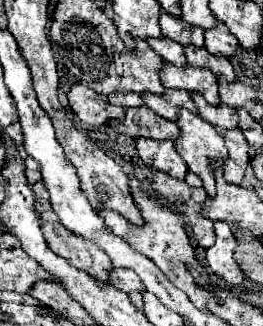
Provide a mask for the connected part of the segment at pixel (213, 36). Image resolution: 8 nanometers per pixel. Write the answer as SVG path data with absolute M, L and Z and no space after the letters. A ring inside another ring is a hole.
M217 22L213 28L205 30L205 48L209 52L223 54L223 56L233 56L237 44L239 42L235 40L235 36L231 36L229 28L221 22Z

